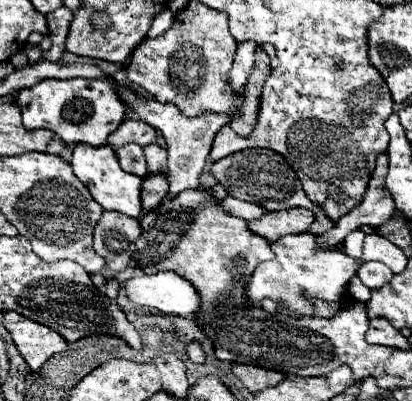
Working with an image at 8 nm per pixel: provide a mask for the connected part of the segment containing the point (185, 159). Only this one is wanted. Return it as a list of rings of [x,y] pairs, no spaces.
[[[115,83],[117,93],[121,93],[125,97],[125,101],[129,103],[129,107],[133,107],[143,121],[147,121],[151,127],[159,129],[165,143],[167,143],[167,159],[169,159],[169,195],[179,195],[181,191],[187,189],[199,189],[199,173],[207,167],[207,157],[213,145],[213,139],[217,135],[217,131],[227,125],[231,121],[231,113],[219,115],[219,113],[203,113],[197,117],[187,117],[179,111],[179,107],[175,105],[165,105],[159,101],[145,101],[139,99],[133,91],[129,91],[125,85]]]

